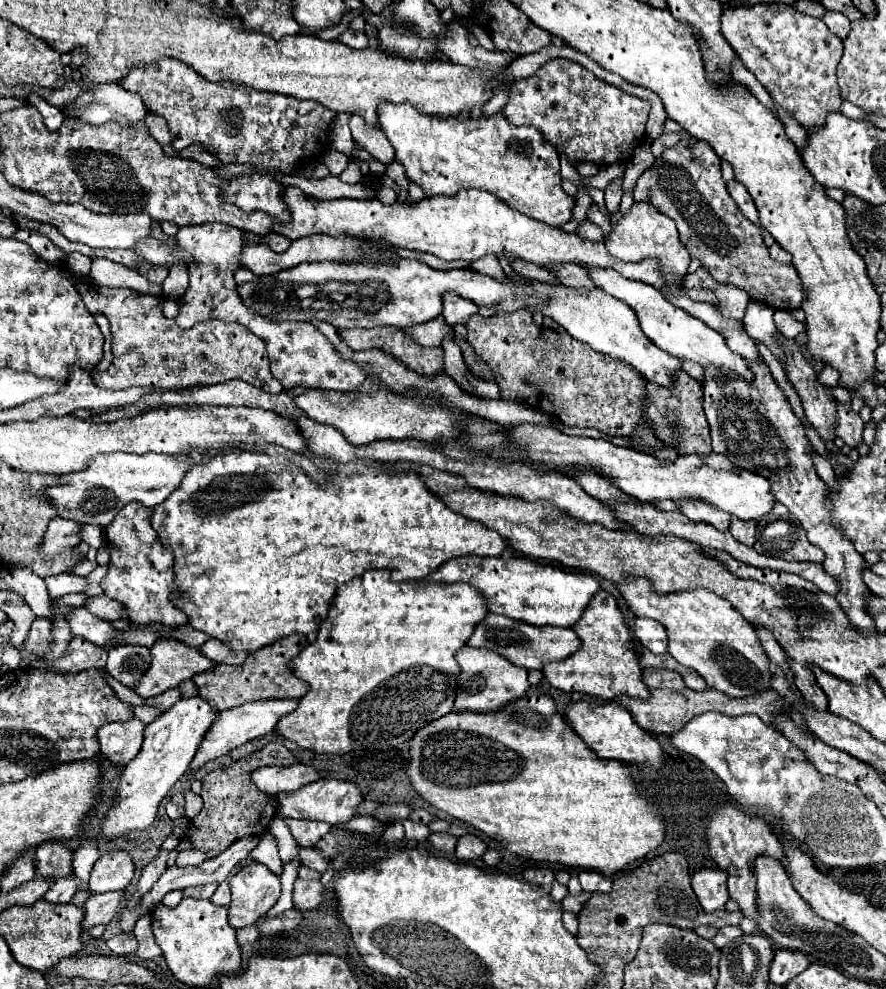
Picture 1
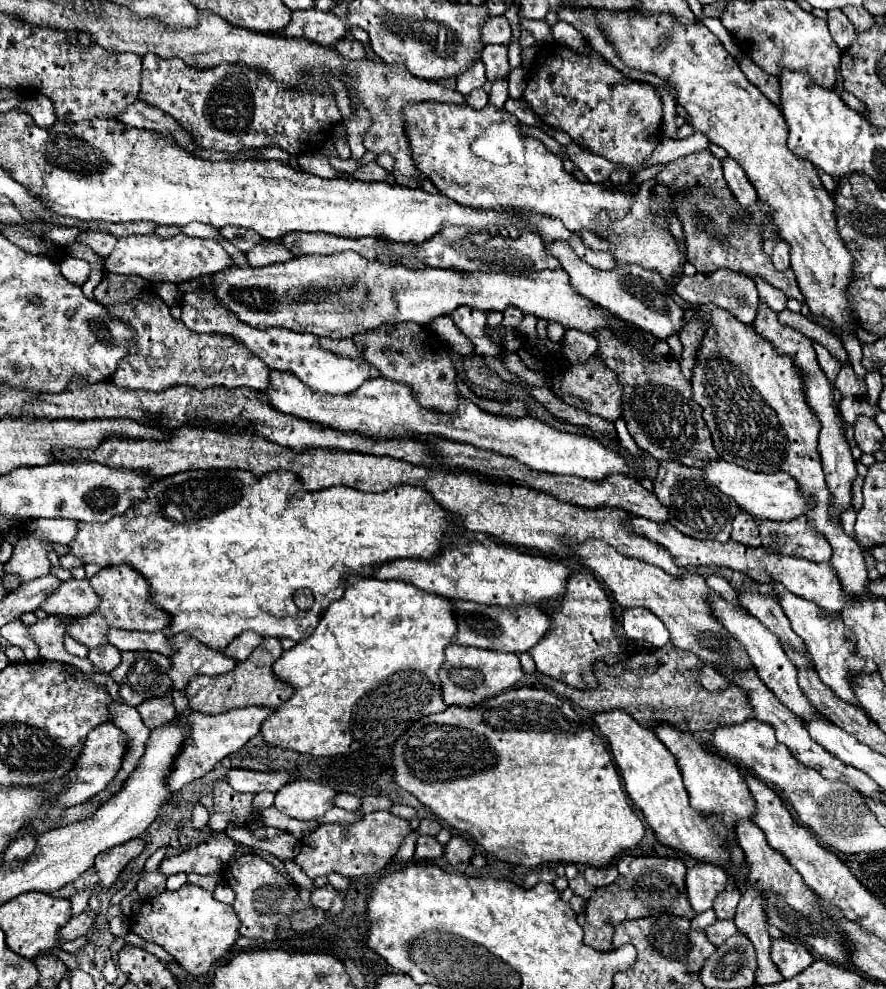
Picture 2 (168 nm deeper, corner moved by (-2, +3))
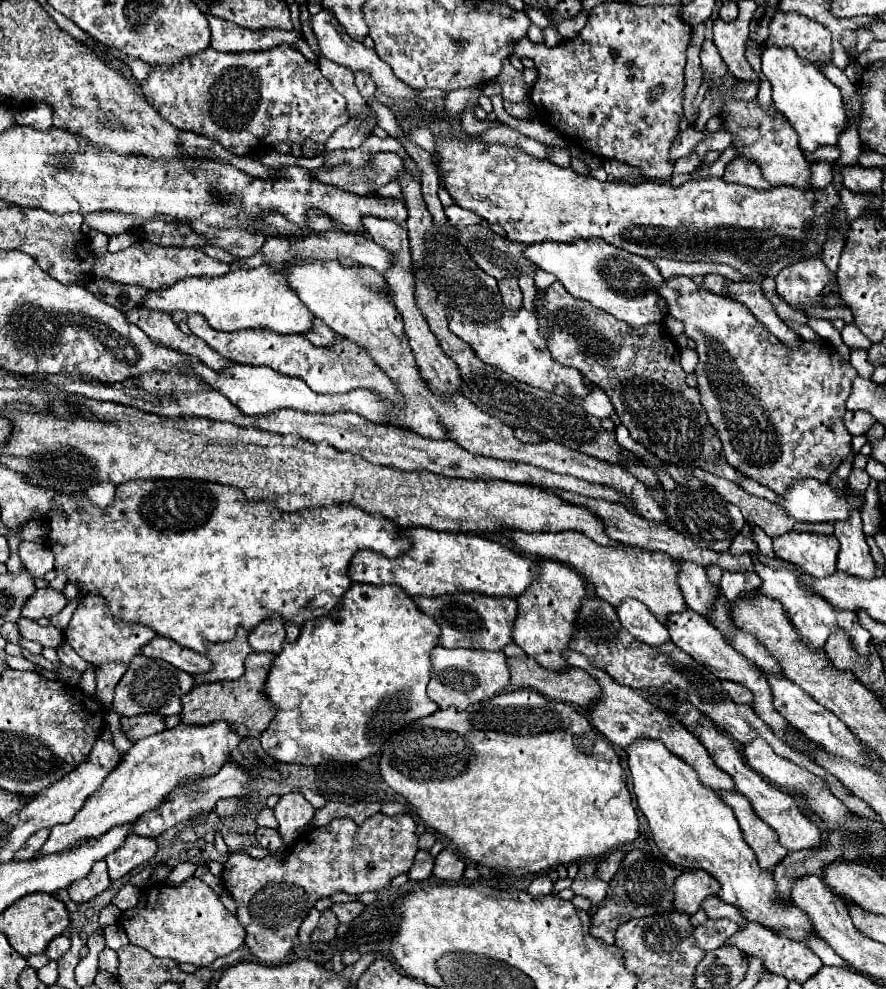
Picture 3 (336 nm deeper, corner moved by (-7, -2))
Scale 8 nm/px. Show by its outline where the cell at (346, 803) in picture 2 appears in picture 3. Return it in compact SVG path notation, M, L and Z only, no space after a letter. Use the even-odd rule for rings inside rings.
M299 787L296 788L296 791L301 793L315 809L322 808L327 803L324 797L318 795L317 793L314 793L313 791L310 791L309 789Z

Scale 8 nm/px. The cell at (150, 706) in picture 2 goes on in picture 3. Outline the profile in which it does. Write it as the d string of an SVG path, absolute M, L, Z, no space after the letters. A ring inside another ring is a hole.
M146 713L140 717L120 717L122 723L122 731L124 735L136 743L148 735L156 735L160 731L164 731L164 717L158 717L154 713Z

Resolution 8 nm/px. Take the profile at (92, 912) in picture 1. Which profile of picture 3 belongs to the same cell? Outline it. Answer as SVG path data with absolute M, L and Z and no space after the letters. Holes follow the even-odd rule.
M58 935L48 943L48 949L44 953L50 961L58 961L68 949L70 949L70 937L68 935Z

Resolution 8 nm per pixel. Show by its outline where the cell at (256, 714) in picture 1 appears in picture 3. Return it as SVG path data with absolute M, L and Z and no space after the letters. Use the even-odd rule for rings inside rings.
M216 721L212 725L176 725L174 729L166 729L162 733L156 733L152 737L144 737L132 745L132 749L124 755L124 761L114 769L112 777L104 781L100 787L100 793L94 793L92 799L88 799L82 809L76 813L76 817L66 825L54 825L50 831L50 837L46 845L32 857L38 859L48 853L62 853L80 841L90 841L96 837L102 837L108 829L114 829L122 823L132 823L136 817L144 815L146 811L158 807L162 799L178 787L182 779L188 777L210 777L220 771L220 767L226 763L226 753L238 747L242 739L230 729L228 723Z

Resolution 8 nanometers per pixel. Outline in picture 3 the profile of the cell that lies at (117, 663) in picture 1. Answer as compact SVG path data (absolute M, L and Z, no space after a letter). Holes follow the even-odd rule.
M136 655L132 659L132 663L128 665L128 671L120 679L120 683L116 685L116 695L114 695L114 701L112 701L112 709L118 715L124 715L124 717L140 715L140 713L156 713L156 711L162 717L170 717L170 715L180 713L180 709L182 709L180 697L186 695L192 687L194 687L194 677L192 675L172 667L166 661Z

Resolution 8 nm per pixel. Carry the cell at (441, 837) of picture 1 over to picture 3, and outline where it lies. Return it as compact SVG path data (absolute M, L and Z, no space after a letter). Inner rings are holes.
M418 851L412 863L412 869L408 871L408 879L412 881L422 881L428 879L432 875L432 867L434 867L434 859L430 857L428 851Z

